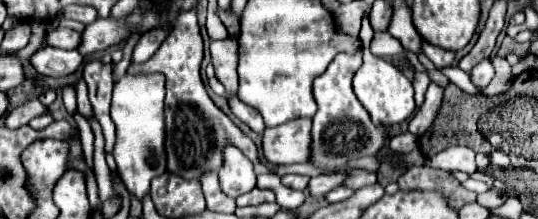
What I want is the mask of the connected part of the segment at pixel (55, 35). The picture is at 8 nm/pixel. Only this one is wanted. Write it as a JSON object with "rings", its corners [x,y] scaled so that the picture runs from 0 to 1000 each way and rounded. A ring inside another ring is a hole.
{"rings":[[[102,123],[102,132],[91,132],[87,187],[91,205],[102,205],[110,224],[143,224],[151,205],[151,151],[121,123]]]}

